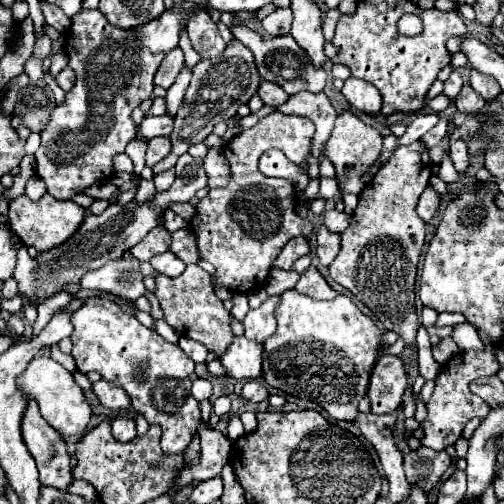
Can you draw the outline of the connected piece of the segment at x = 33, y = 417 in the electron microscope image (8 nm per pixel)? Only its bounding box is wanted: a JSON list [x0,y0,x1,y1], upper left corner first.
[22,403,72,491]

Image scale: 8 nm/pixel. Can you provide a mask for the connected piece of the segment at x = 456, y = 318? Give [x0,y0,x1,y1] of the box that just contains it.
[435,311,466,327]

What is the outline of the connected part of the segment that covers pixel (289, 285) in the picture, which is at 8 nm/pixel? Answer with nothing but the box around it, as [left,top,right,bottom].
[264,269,300,295]

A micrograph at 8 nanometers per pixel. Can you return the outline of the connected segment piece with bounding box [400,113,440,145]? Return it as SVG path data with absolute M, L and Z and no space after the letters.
M428 113L428 115L416 115L416 119L408 125L406 133L400 137L400 145L410 145L418 141L426 131L430 131L436 123L440 121L438 113Z

